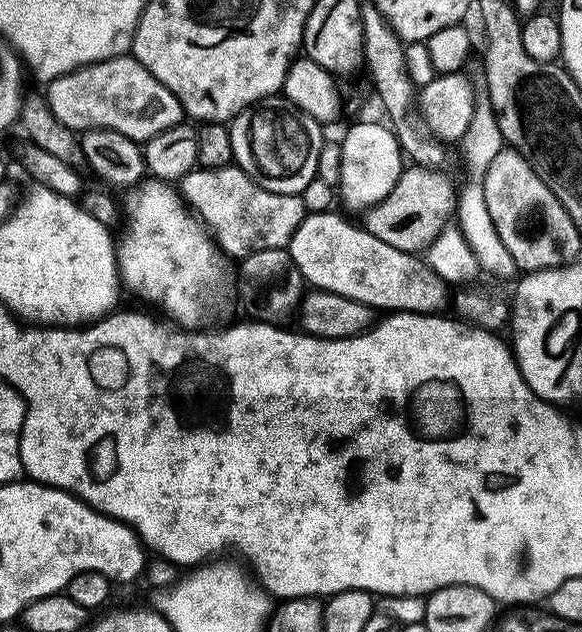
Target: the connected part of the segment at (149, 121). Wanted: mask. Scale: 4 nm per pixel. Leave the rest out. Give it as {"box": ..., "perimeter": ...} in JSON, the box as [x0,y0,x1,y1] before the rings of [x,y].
{"box":[47,54,186,142],"perimeter":[[[131,54],[112,56],[108,60],[77,68],[75,72],[68,72],[51,81],[47,88],[48,108],[58,118],[58,122],[73,130],[113,128],[118,130],[118,134],[126,134],[126,138],[147,142],[162,134],[162,130],[170,130],[175,124],[181,123],[186,116],[178,98],[174,98],[174,94],[170,94],[170,90],[166,90],[166,86],[162,86],[162,82],[158,82],[158,78],[154,78],[154,74],[150,74],[150,70],[146,70],[146,66],[142,66]]]}

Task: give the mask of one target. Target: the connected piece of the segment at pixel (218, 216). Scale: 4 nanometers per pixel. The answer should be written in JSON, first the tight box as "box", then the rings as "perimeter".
{"box":[178,166,306,258],"perimeter":[[[235,166],[193,170],[179,181],[178,188],[185,201],[211,228],[220,247],[234,258],[258,250],[287,248],[294,238],[294,230],[298,230],[306,215],[299,195],[266,190]]]}

